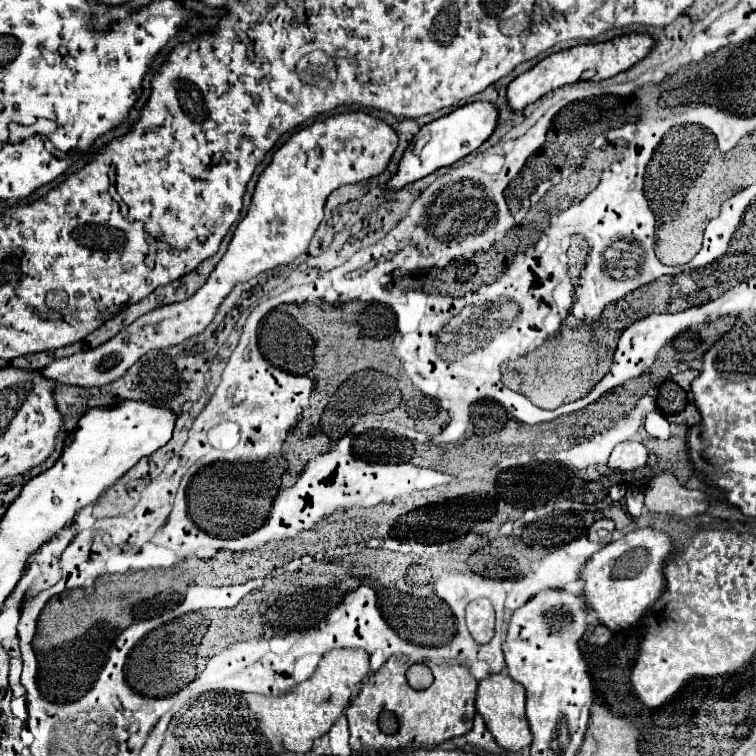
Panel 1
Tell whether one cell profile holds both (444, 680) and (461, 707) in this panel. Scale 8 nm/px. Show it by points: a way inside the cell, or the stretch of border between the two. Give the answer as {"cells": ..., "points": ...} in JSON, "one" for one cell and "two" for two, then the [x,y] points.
{"cells":"one","points":[[456,692]]}

